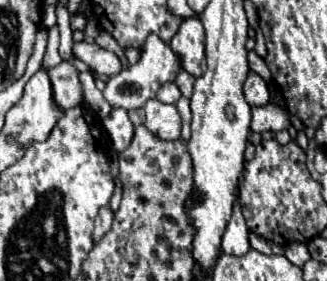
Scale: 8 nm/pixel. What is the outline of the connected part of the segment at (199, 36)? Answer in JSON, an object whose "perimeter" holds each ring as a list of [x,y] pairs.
{"perimeter":[[[187,18],[169,46],[177,52],[181,68],[193,78],[205,72],[205,30],[199,18]]]}

